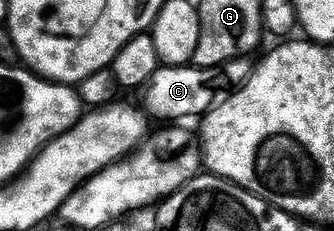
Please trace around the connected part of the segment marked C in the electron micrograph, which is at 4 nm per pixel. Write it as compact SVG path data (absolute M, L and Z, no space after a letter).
M249 57L233 58L222 66L213 66L207 70L193 64L188 66L162 66L152 76L145 91L150 101L149 113L158 118L194 118L205 115L207 110L214 109L220 96L242 86L252 73L252 62Z

